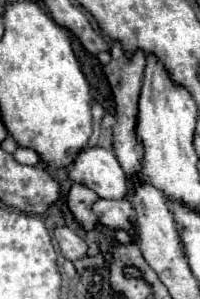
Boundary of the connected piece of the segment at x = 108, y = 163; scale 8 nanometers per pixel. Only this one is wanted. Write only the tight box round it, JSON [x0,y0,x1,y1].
[67,146,129,200]

